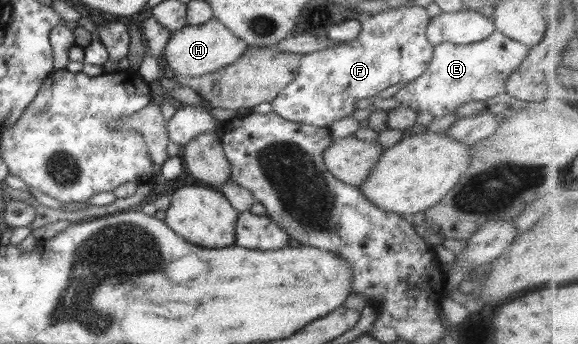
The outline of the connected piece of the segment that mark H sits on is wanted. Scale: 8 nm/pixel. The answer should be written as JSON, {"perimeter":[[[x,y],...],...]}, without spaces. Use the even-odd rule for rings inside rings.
{"perimeter":[[[213,19],[205,25],[189,25],[173,32],[164,50],[163,62],[169,64],[170,71],[181,77],[201,77],[205,73],[213,73],[239,60],[249,45],[231,33],[223,23]]]}

